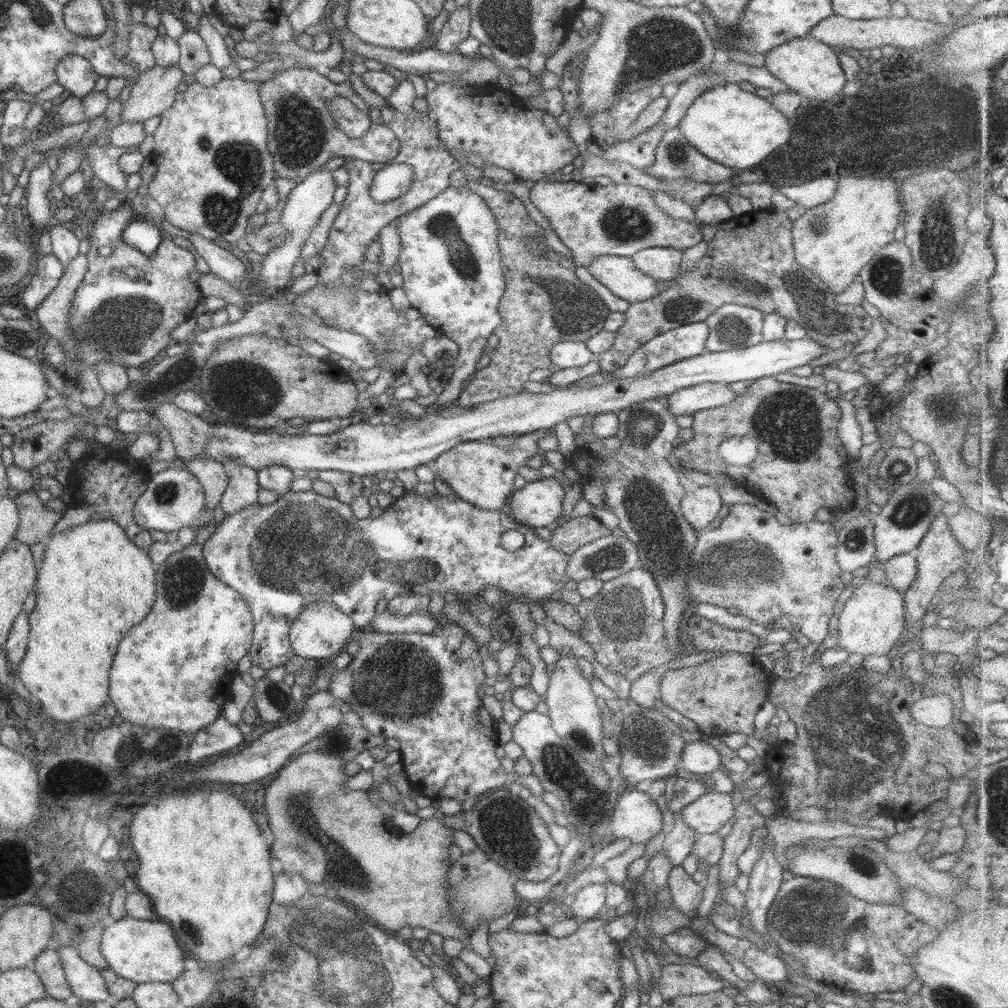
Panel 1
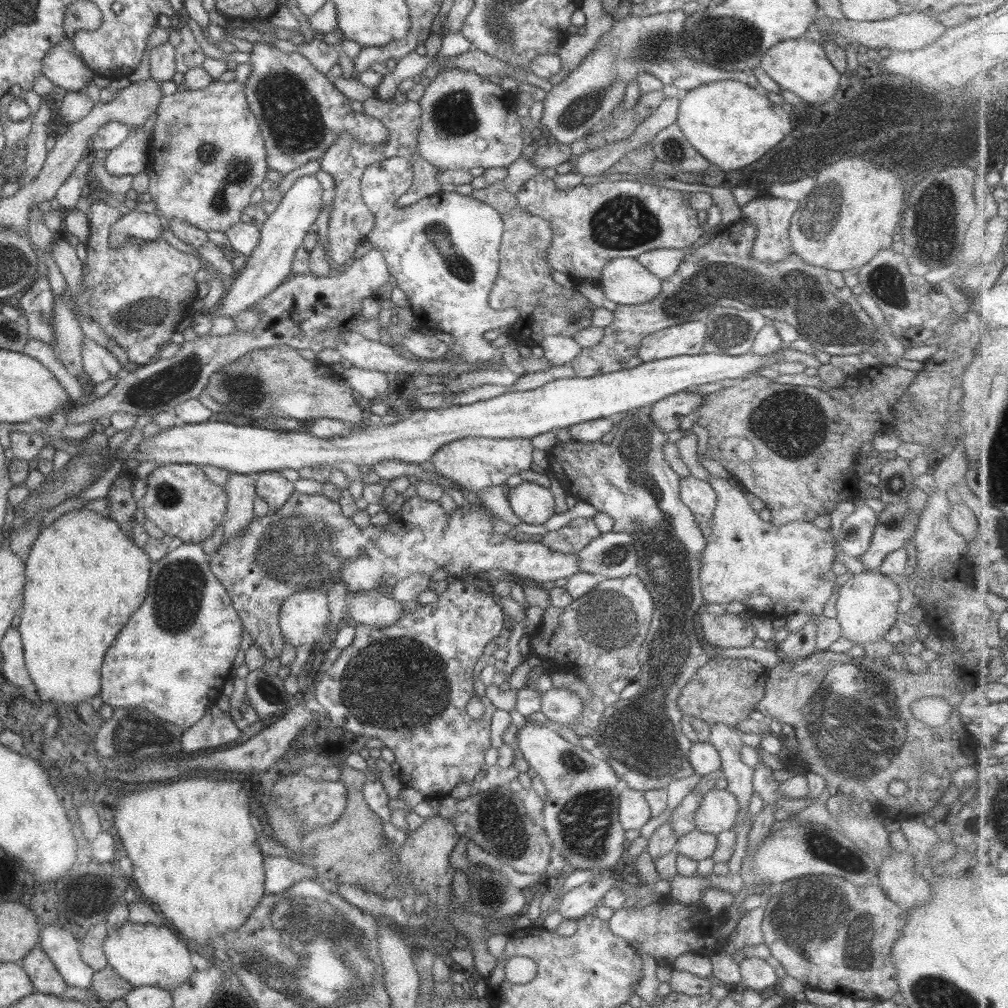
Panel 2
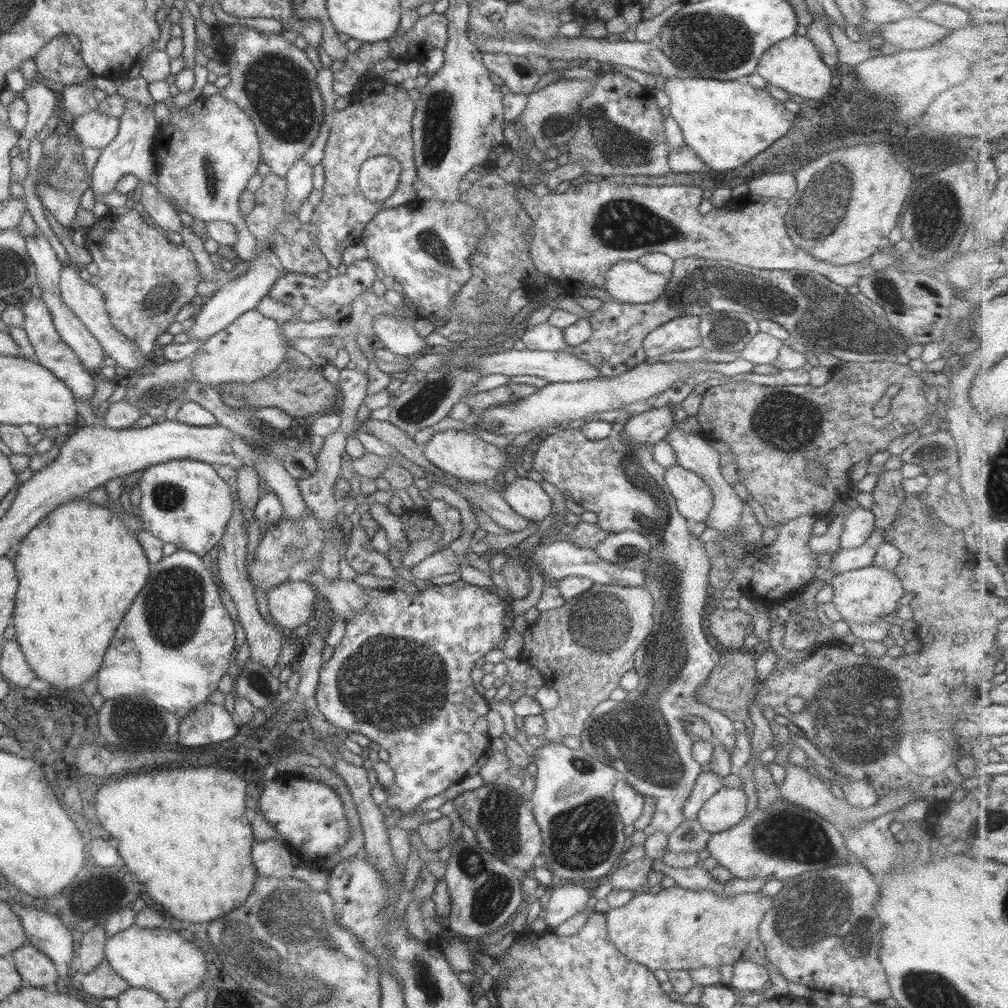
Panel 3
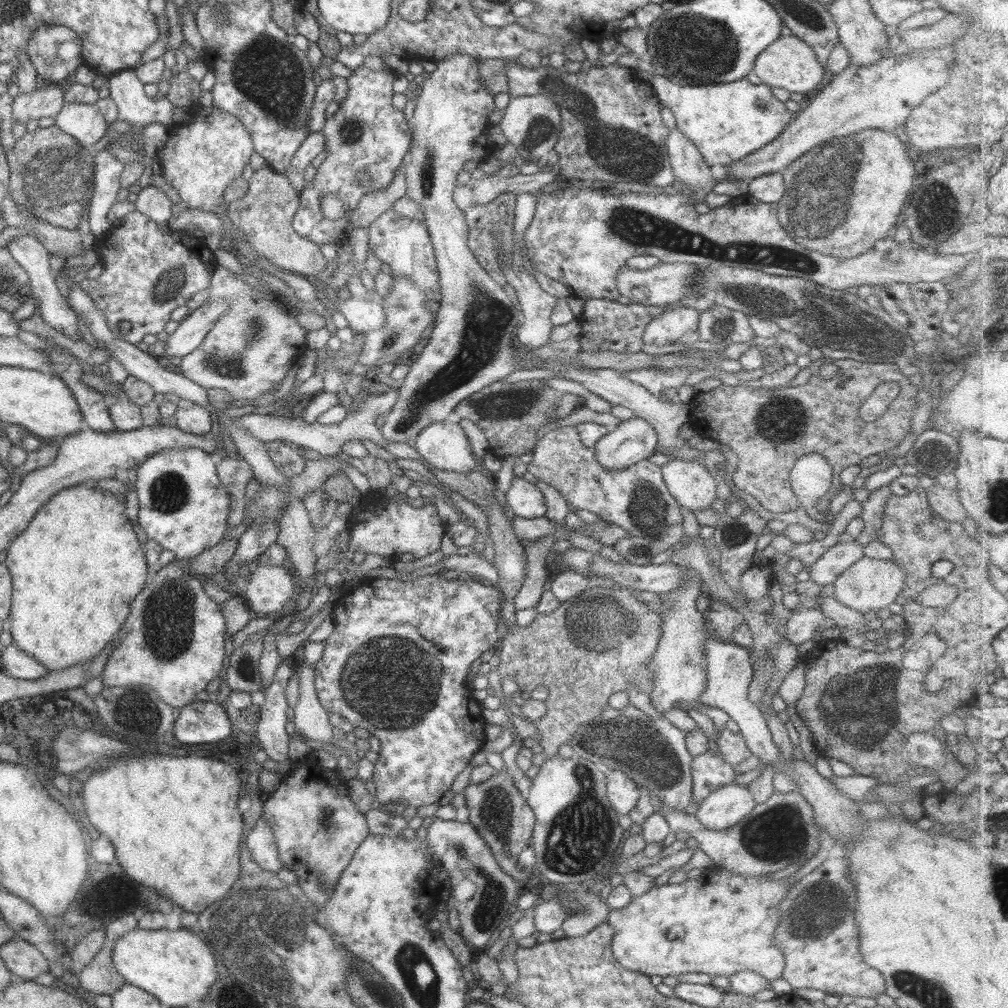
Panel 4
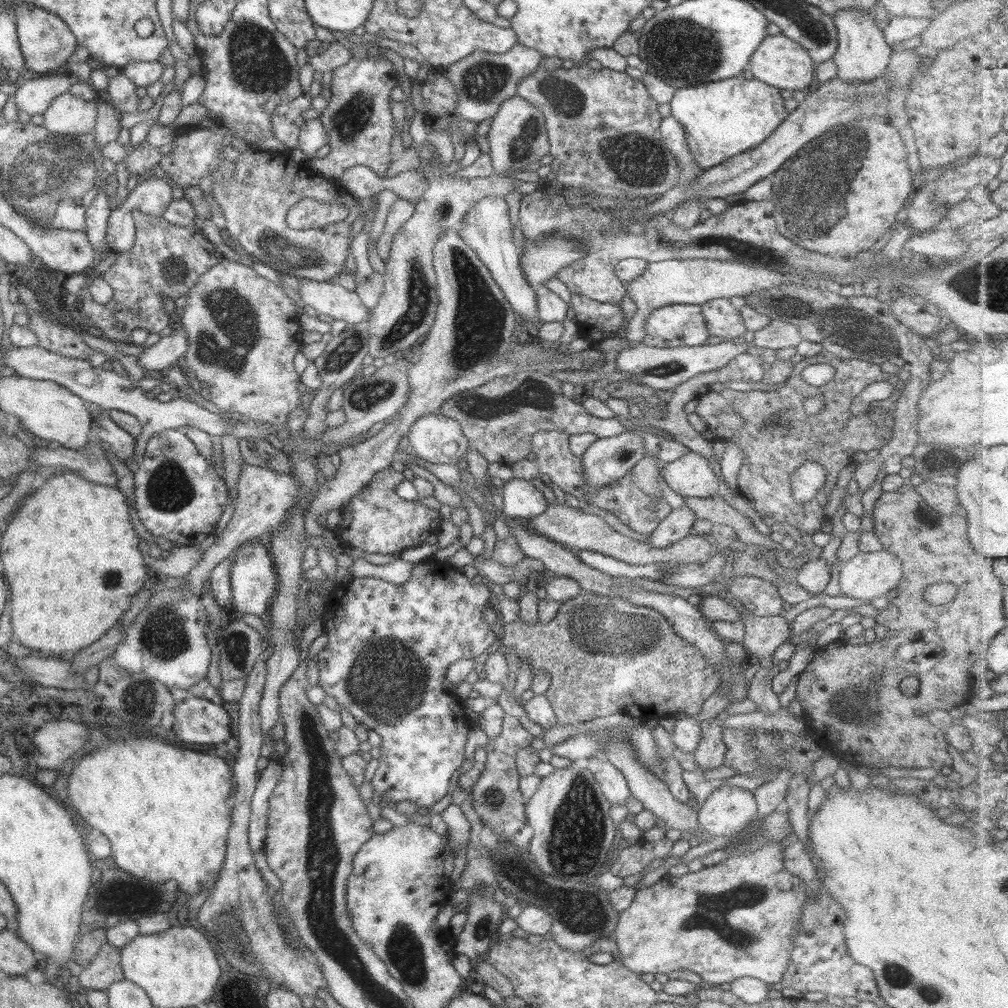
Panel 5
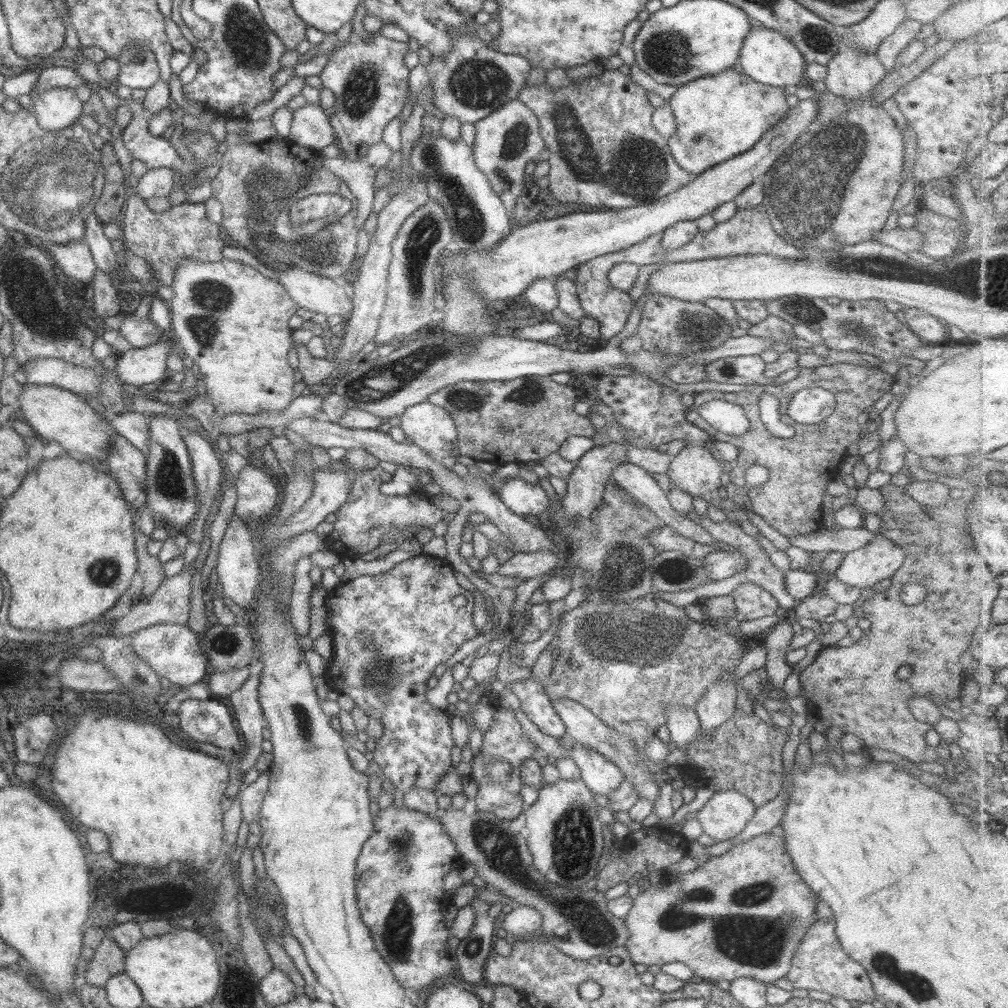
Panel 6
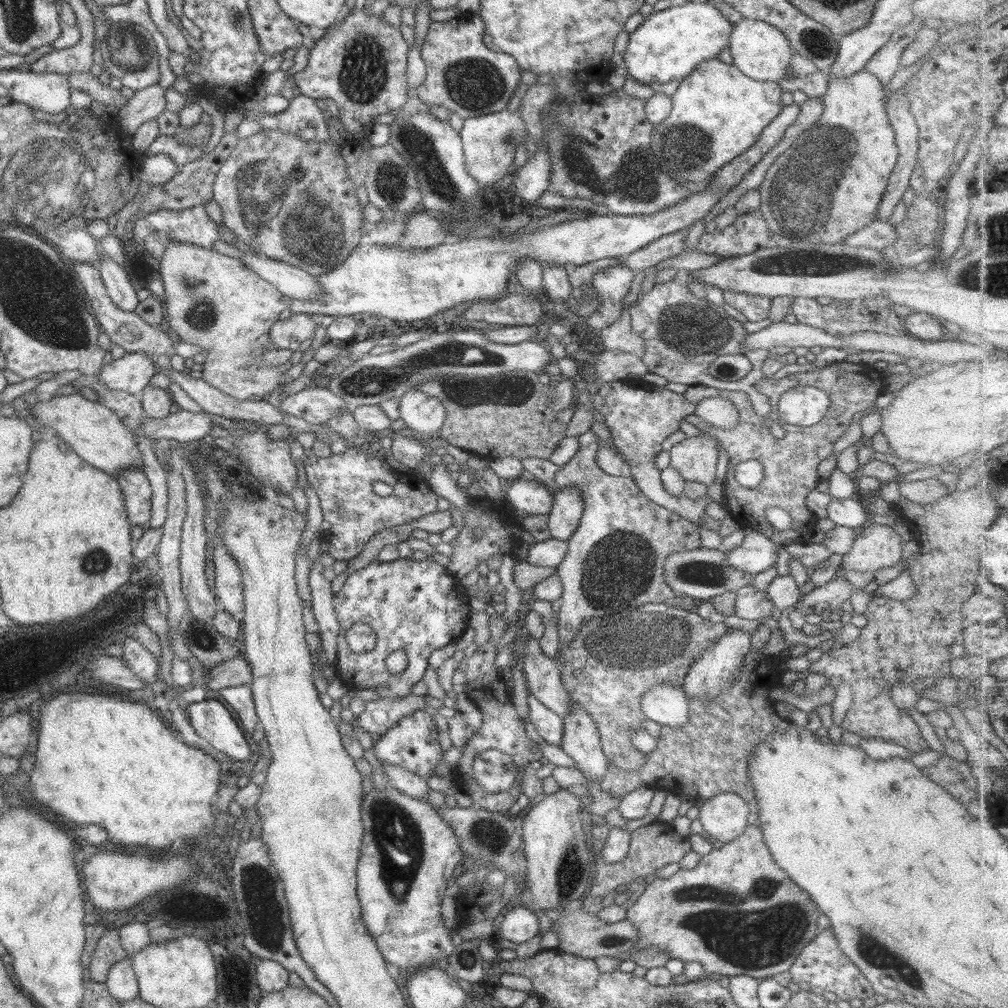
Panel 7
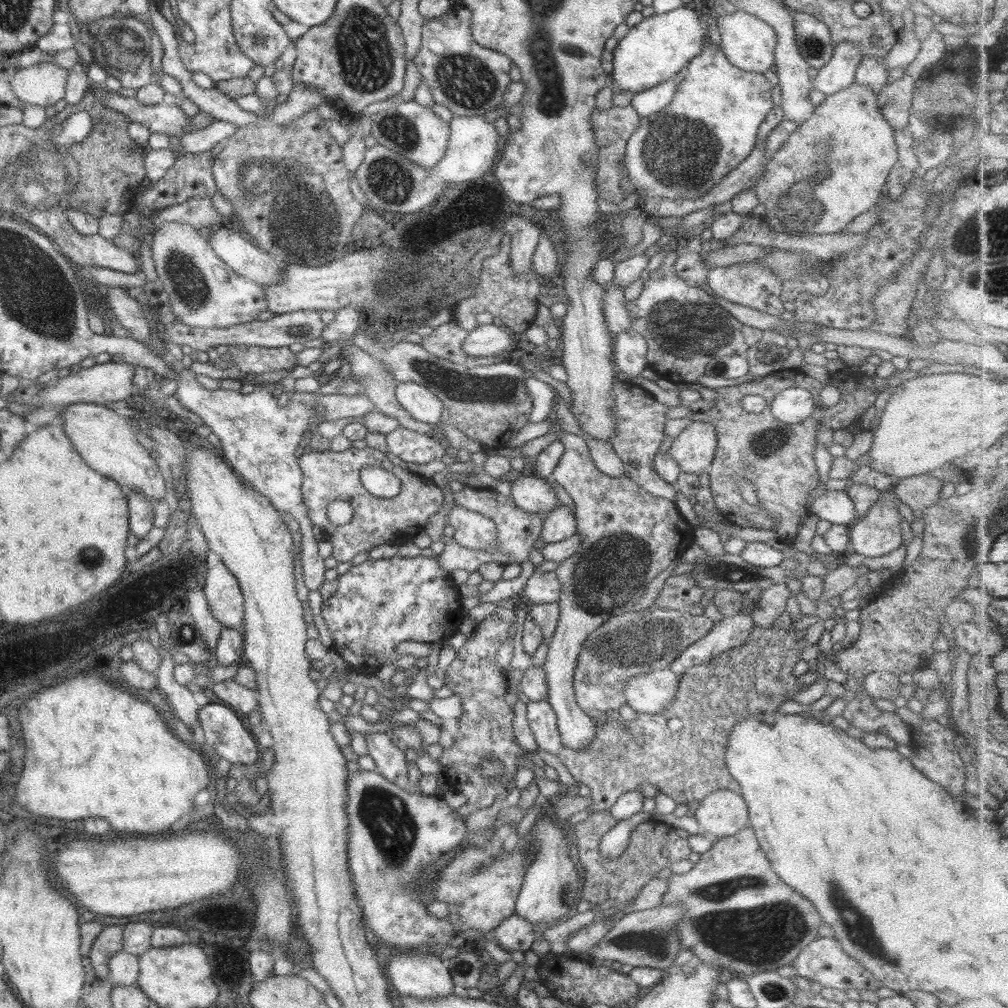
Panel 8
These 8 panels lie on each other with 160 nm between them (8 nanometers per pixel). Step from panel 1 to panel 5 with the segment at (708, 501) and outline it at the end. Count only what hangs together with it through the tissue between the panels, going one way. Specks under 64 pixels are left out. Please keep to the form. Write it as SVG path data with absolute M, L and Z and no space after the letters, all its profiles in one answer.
M688 451L676 460L665 463L661 468L661 480L683 499L705 499L716 497L720 478L707 460Z

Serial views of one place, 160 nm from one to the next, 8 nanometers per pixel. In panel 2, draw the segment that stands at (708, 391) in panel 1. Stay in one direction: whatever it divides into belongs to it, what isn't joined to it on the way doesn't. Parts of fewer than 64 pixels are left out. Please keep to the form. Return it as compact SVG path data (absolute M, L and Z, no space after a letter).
M679 391L652 404L651 422L657 430L666 434L678 430L678 416L687 416L704 401L703 393Z

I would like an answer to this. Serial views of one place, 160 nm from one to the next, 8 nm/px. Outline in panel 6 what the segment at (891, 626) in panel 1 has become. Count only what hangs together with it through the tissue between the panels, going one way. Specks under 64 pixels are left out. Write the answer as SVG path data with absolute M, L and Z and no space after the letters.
M879 533L863 548L846 552L833 576L838 586L867 591L878 582L891 579L902 562L902 549Z

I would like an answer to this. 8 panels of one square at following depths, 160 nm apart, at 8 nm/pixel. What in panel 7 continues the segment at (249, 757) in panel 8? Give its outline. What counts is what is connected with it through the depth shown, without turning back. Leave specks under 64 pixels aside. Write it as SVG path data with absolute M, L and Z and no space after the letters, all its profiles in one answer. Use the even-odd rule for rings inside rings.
M203 699L186 706L189 725L199 738L207 742L208 748L223 752L232 760L248 760L249 746L243 738L241 728L219 699ZM211 722L211 730L207 730Z

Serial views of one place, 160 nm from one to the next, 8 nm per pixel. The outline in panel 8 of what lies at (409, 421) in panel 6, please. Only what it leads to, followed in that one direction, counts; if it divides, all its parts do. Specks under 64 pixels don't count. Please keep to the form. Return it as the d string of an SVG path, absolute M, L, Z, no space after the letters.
M415 382L396 383L394 397L415 422L435 426L440 421L441 401L425 386Z

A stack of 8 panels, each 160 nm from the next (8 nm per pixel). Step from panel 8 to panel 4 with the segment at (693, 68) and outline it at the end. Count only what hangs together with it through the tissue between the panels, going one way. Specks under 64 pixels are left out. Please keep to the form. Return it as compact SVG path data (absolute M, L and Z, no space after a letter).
M655 72L648 83L652 86L659 106L671 112L676 129L695 145L709 166L713 164L729 166L745 158L758 148L769 144L793 117L793 114L785 110L784 104L772 96L769 86L763 83L751 84L746 78L721 84L678 85Z

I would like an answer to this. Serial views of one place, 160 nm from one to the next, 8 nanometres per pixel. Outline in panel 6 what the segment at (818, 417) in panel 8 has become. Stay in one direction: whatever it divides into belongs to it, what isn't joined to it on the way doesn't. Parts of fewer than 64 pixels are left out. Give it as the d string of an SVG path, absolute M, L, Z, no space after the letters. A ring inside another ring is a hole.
M834 363L826 365L820 365L817 367L799 367L796 377L792 378L788 382L781 383L779 385L749 385L746 389L739 392L720 392L720 391L703 391L694 394L693 402L694 406L705 404L711 400L726 400L733 404L739 405L747 417L749 429L740 436L726 436L721 432L715 431L711 426L705 423L699 416L697 411L689 410L684 416L689 424L703 430L708 437L717 442L727 442L727 444L733 444L737 448L737 459L733 464L731 471L728 473L730 483L735 485L738 489L743 489L743 473L751 465L758 465L764 467L767 470L767 479L763 484L755 486L746 490L746 495L751 502L751 510L753 514L757 514L769 527L776 530L779 534L786 536L805 534L814 531L817 528L822 527L822 498L826 492L827 483L831 481L831 468L835 468L838 463L841 464L842 458L845 457L846 449L850 444L858 442L862 438L862 431L857 425L855 418L861 414L862 411L867 411L872 408L874 402L883 396L884 392L890 390L890 386L893 382L891 376L888 373L882 372L874 365L856 365L852 363ZM817 387L823 390L828 390L834 396L834 409L829 413L827 418L821 420L817 424L799 424L793 423L795 429L795 435L792 438L775 438L767 432L763 423L759 420L759 413L757 410L757 401L761 394L771 394L778 399L780 410L782 414L785 414L783 410L787 408L790 398L794 392L801 390L802 388Z

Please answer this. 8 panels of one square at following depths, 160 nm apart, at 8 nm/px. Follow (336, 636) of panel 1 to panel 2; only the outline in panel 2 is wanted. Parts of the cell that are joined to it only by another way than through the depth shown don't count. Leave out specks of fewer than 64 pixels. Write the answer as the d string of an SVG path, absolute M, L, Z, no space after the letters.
M306 589L290 594L280 606L278 625L289 646L325 649L333 637L328 631L329 607L325 592Z

